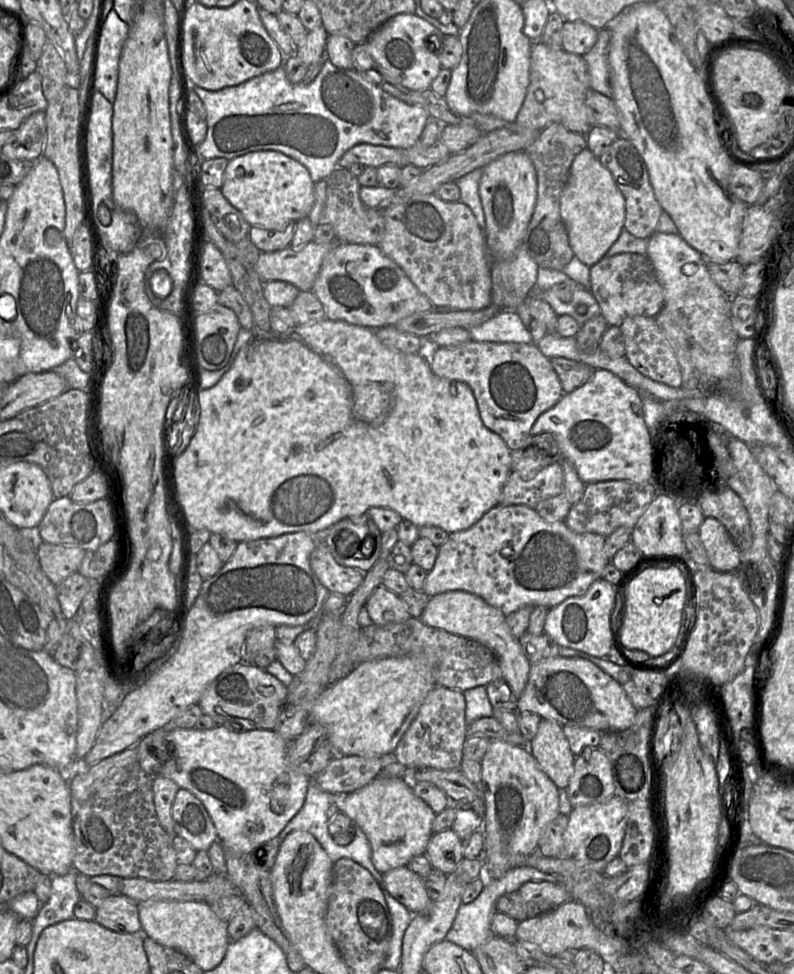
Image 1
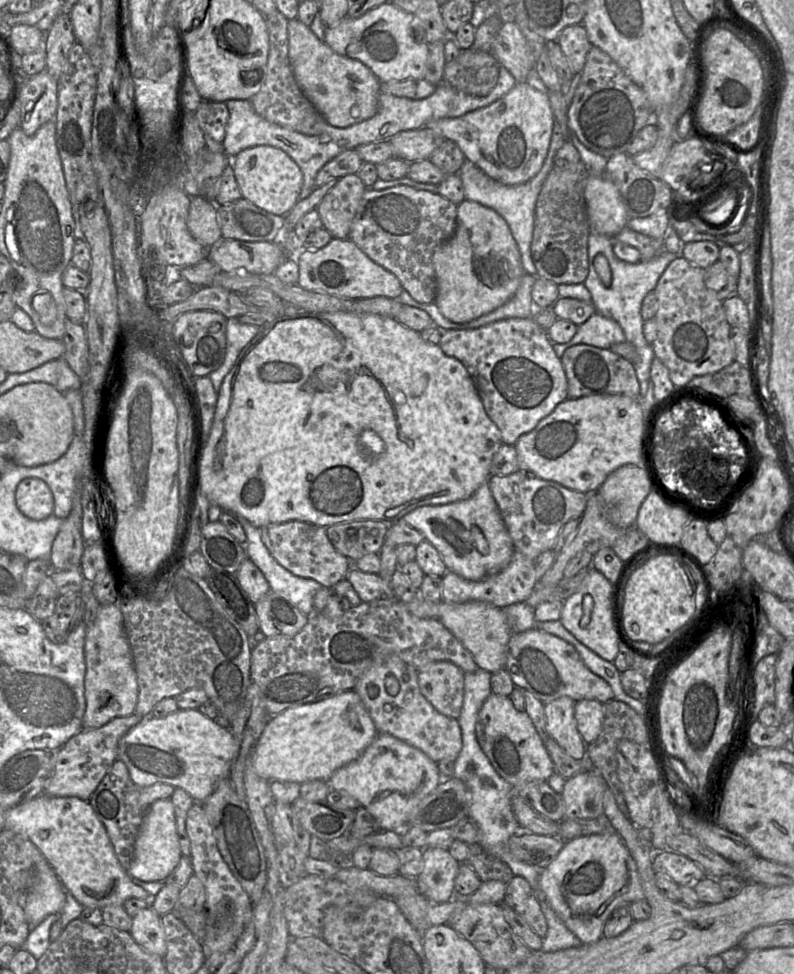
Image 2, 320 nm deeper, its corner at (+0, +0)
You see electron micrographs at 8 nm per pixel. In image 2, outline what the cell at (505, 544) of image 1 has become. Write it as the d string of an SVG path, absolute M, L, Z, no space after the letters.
M515 552L510 563L503 570L479 581L466 580L454 572L447 571L442 577L441 601L454 604L484 601L496 607L507 607L525 602L533 592L537 582L534 560L528 559L520 552Z

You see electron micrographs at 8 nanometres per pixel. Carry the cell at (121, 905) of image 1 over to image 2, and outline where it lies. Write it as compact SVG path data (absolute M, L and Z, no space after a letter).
M148 907L132 918L133 923L129 933L136 943L151 954L164 957L167 944L161 916L152 907Z

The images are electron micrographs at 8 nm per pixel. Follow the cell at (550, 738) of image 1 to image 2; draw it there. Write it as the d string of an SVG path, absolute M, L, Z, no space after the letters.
M562 696L544 704L548 736L572 758L584 759L586 743L581 738L574 718L575 701Z

